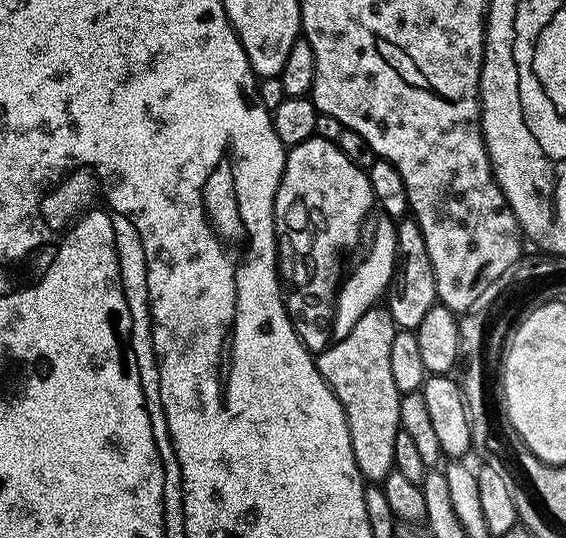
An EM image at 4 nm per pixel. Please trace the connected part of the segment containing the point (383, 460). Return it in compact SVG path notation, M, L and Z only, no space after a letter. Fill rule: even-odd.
M387 308L373 309L359 321L355 330L342 342L334 341L332 347L322 358L316 359L319 372L326 384L333 389L339 404L343 404L343 412L347 416L347 424L351 428L351 444L355 448L355 460L361 469L366 483L384 483L397 465L396 452L399 439L402 437L401 400L403 395L396 388L394 373L391 372L391 348L399 331L398 319L391 316Z

